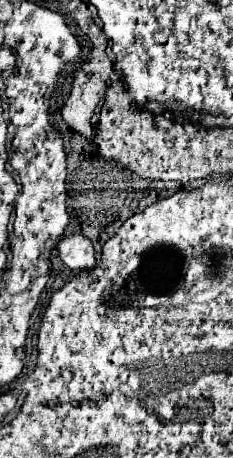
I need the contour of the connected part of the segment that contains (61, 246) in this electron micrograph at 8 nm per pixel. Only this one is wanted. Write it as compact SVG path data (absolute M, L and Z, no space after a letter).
M68 235L56 245L60 261L72 271L86 271L96 265L94 247L84 235Z

